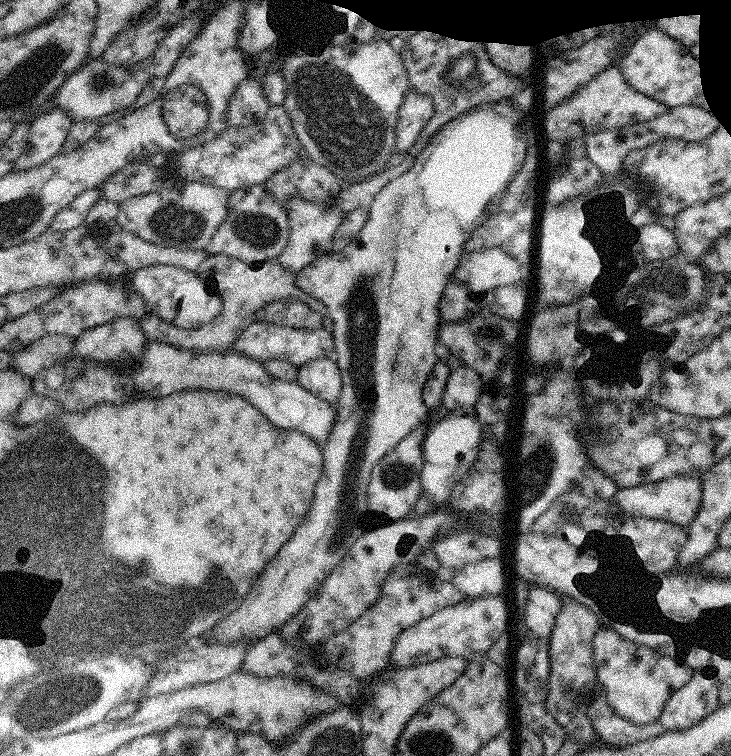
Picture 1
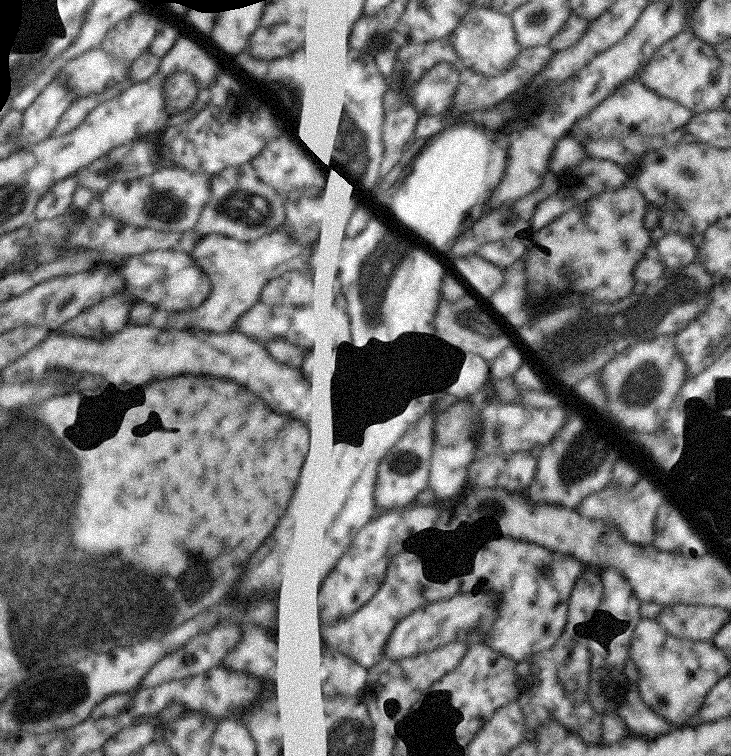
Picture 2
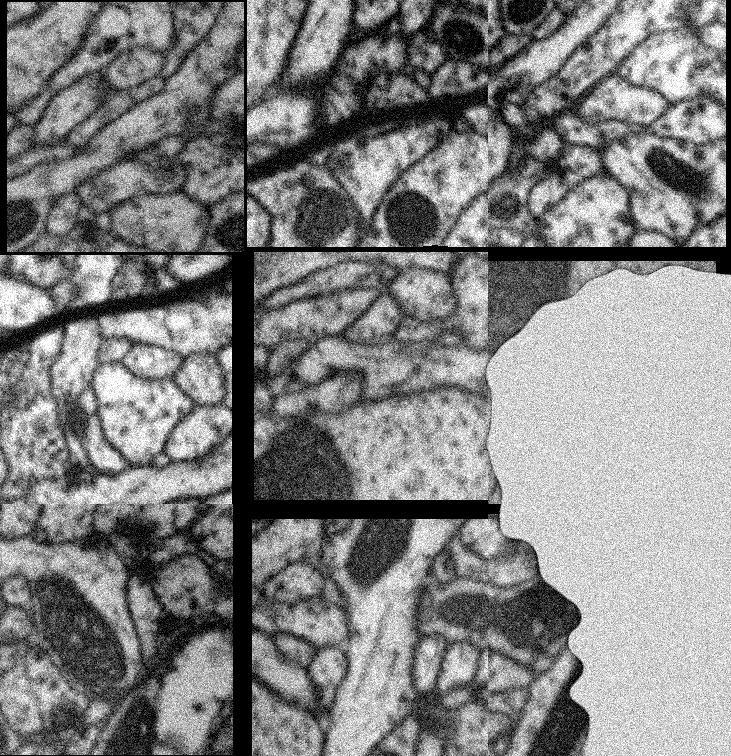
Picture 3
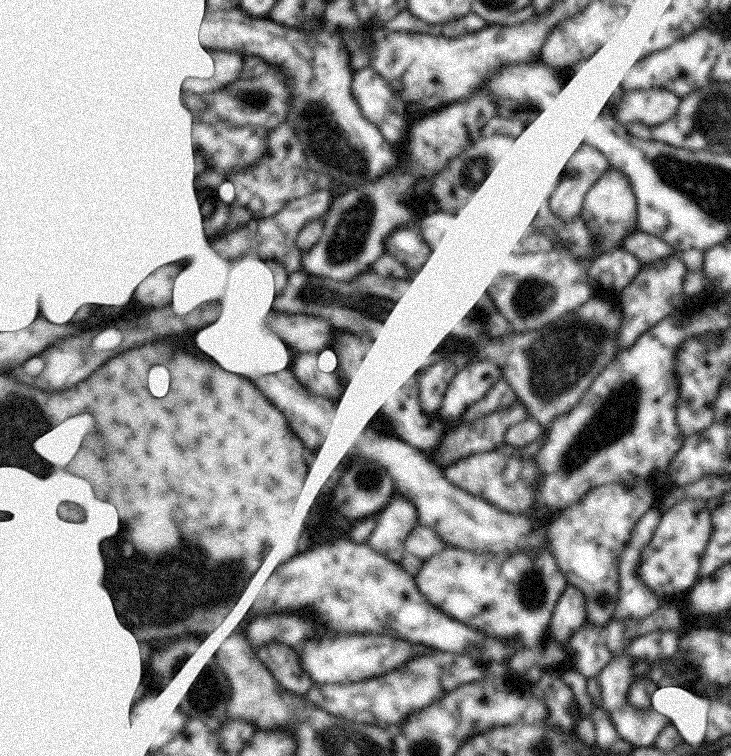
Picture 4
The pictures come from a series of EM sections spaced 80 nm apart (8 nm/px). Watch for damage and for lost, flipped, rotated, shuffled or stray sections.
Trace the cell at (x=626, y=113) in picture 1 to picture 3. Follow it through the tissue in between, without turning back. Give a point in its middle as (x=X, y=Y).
(x=613, y=99)

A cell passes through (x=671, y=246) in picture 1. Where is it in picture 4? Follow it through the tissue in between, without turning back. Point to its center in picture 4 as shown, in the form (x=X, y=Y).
(x=647, y=249)

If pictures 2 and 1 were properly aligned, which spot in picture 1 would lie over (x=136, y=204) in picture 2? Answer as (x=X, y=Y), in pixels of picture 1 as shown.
(x=145, y=219)

